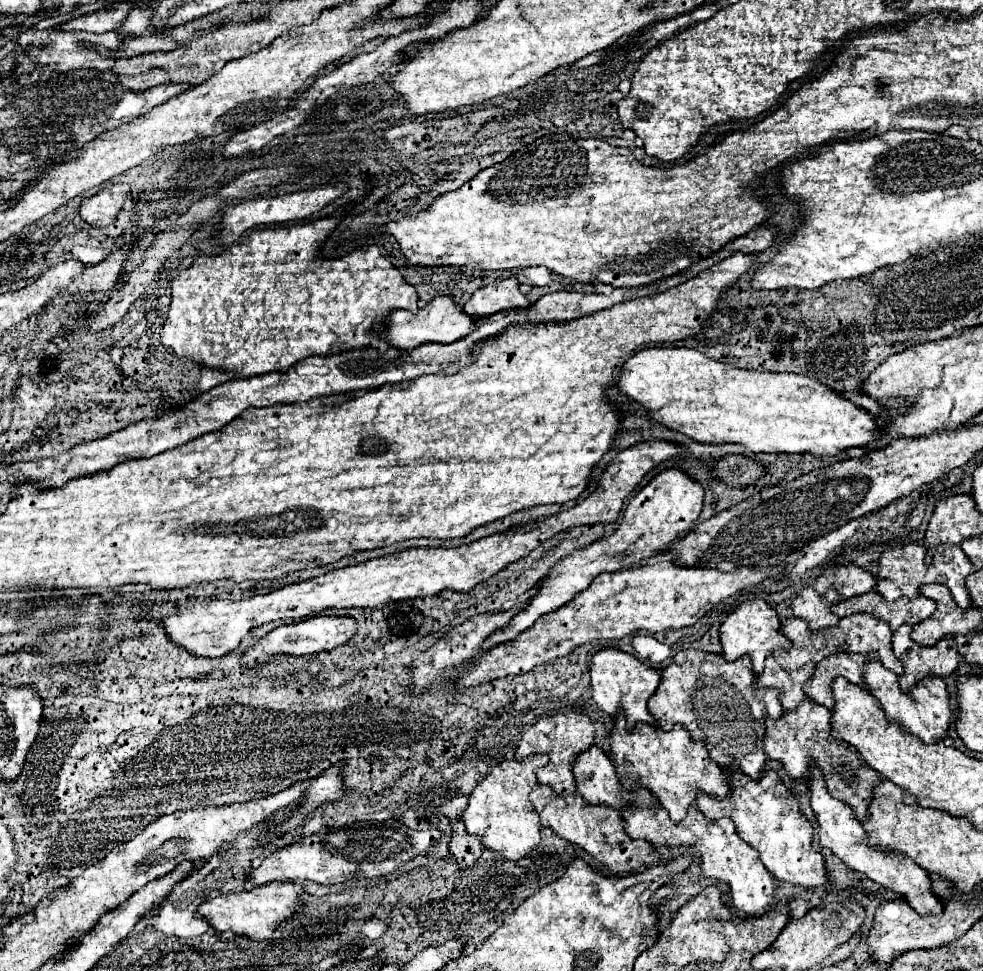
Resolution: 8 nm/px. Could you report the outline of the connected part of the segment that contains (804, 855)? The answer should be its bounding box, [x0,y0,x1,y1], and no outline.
[697,772,833,890]

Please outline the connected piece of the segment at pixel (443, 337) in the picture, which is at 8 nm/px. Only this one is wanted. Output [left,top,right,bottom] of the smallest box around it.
[385,296,477,350]

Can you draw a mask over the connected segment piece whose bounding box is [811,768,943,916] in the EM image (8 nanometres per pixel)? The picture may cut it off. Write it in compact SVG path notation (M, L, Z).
M811 768L811 808L819 822L819 844L827 846L835 856L839 856L847 864L847 868L863 872L873 882L883 884L887 890L899 894L915 912L921 912L923 916L943 912L943 902L933 892L931 878L927 872L923 872L923 868L919 868L913 860L905 858L903 854L881 854L881 852L869 848L867 832L855 820L853 810L847 804L829 796L819 768Z

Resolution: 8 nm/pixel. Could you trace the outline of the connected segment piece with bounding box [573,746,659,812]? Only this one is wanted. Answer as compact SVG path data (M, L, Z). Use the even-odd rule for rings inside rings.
M591 746L587 752L583 752L575 764L573 764L573 774L575 774L575 782L577 782L577 792L581 794L581 798L587 802L587 804L593 804L593 806L607 806L607 808L617 808L617 812L623 812L625 808L647 808L647 810L655 810L659 808L659 800L645 788L641 786L635 786L631 792L625 790L621 786L621 782L617 780L617 772L615 772L615 766L613 762L607 758L607 754L597 748L597 746Z

